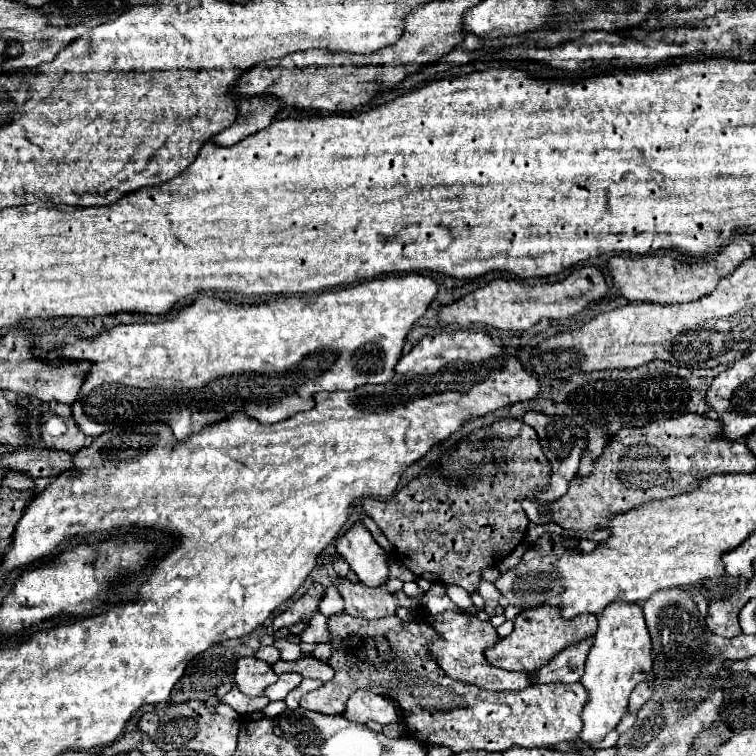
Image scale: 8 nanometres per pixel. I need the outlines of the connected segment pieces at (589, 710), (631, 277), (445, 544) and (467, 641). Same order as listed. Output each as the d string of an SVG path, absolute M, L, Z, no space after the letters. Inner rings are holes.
M623 601L607 605L607 609L599 615L599 629L593 637L591 651L585 661L585 673L581 677L589 699L583 707L583 729L577 735L577 741L587 745L599 743L619 725L621 717L627 713L631 691L647 679L651 673L651 663L651 637L645 625L643 609L637 603Z
M745 239L731 241L729 245L721 249L721 253L711 263L685 263L669 255L611 257L607 261L607 271L619 295L625 297L627 301L647 301L647 303L659 303L659 305L687 303L711 293L721 277L729 275L733 267L737 267L743 259L753 255L753 249L755 247Z
M505 417L487 427L471 431L459 443L443 449L437 465L413 481L409 481L395 497L379 501L365 499L363 511L377 523L383 535L397 551L401 565L405 565L415 577L429 575L431 583L459 585L471 595L479 593L481 573L487 567L497 567L527 533L529 519L521 507L523 499L535 497L549 481L549 461L541 451L539 437L527 423ZM461 469L471 471L469 477L461 477Z
M443 611L439 615L431 615L429 625L437 633L437 639L433 639L429 643L429 655L437 661L437 665L451 679L471 683L471 685L477 685L477 687L489 689L489 691L525 689L531 685L529 673L511 673L511 671L503 671L503 669L497 669L487 663L483 651L485 651L485 647L491 647L499 639L489 621L481 621L479 617L471 617L471 615L465 615L459 611Z

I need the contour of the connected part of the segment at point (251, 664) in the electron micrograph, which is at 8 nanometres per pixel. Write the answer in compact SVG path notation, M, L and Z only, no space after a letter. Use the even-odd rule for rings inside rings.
M241 657L235 669L235 683L245 695L263 695L265 687L277 681L275 671L269 663L259 661L257 657Z

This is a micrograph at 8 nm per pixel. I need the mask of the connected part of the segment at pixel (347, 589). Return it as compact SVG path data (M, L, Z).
M337 577L333 581L337 591L341 593L341 599L345 603L345 609L353 617L363 619L381 619L395 613L397 597L391 595L385 587L365 587L361 583L351 583L347 577Z

